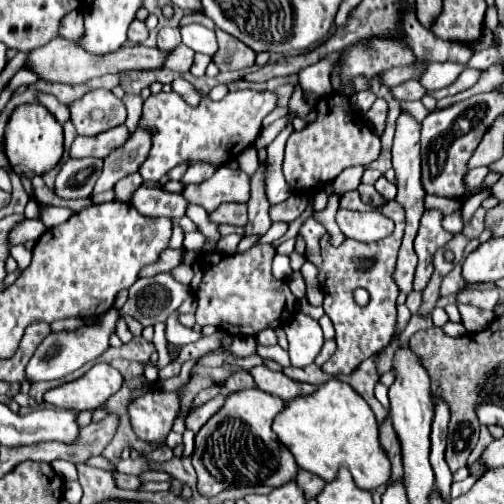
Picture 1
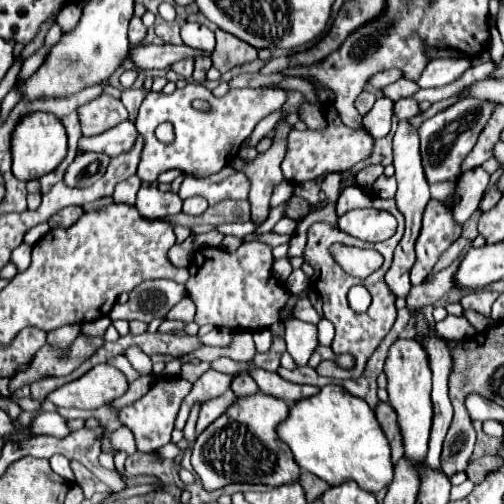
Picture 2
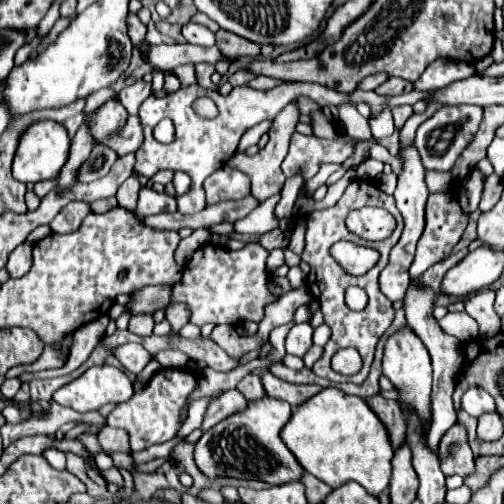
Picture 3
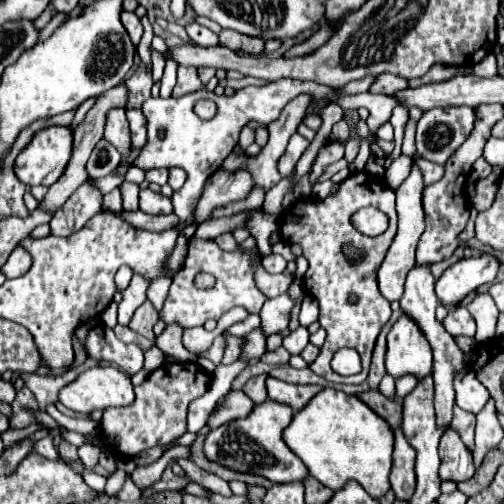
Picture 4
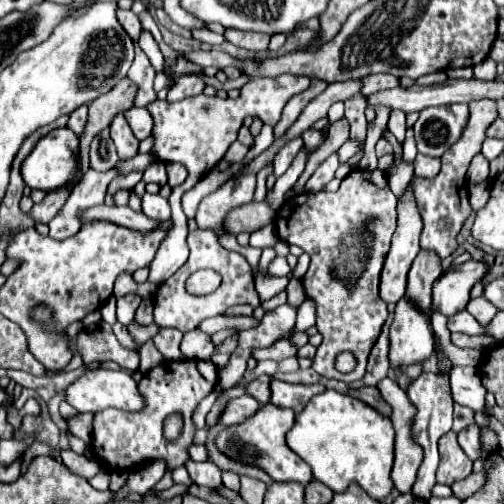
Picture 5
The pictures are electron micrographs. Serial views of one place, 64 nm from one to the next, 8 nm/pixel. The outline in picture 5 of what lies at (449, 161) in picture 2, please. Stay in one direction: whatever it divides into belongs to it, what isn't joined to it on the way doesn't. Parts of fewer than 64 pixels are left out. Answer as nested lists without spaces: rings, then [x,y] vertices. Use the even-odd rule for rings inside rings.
[[[468,104],[424,108],[414,124],[418,152],[442,158],[442,154],[462,136],[464,124],[468,124]]]

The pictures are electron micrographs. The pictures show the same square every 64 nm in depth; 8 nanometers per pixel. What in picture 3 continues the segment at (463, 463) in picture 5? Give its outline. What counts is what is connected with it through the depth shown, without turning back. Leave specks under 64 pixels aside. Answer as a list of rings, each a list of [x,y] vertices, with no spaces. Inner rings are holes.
[[[456,422],[442,438],[440,442],[440,468],[446,476],[470,476],[474,472],[474,456],[468,444],[468,432],[466,428]]]

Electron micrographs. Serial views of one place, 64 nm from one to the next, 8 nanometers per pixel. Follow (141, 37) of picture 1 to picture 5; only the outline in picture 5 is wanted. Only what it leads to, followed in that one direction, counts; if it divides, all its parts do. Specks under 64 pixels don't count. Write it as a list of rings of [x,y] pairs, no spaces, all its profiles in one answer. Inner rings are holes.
[[[118,10],[118,20],[122,24],[122,28],[128,32],[128,36],[138,42],[140,34],[142,34],[142,26],[140,26],[140,20],[138,16],[132,12],[132,10]]]

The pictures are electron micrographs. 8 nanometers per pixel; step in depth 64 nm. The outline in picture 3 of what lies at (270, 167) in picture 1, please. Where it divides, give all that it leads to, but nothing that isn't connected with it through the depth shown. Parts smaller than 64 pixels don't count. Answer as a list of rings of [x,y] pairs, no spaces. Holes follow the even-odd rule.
[[[280,192],[262,202],[256,210],[246,216],[246,220],[234,222],[234,234],[264,234],[278,226],[278,220],[274,218],[274,206],[280,202]]]

